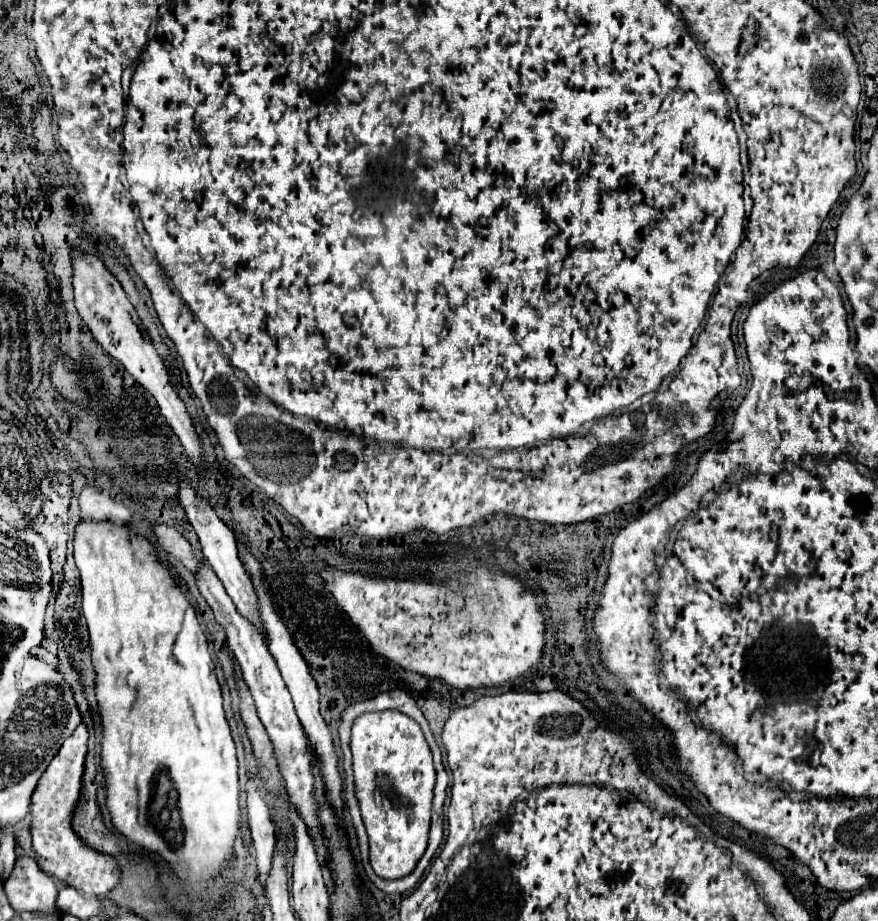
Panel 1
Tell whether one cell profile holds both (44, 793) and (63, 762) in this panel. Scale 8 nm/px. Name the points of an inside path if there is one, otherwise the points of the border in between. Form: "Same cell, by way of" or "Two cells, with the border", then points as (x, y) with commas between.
Same cell, by way of (59, 781)

